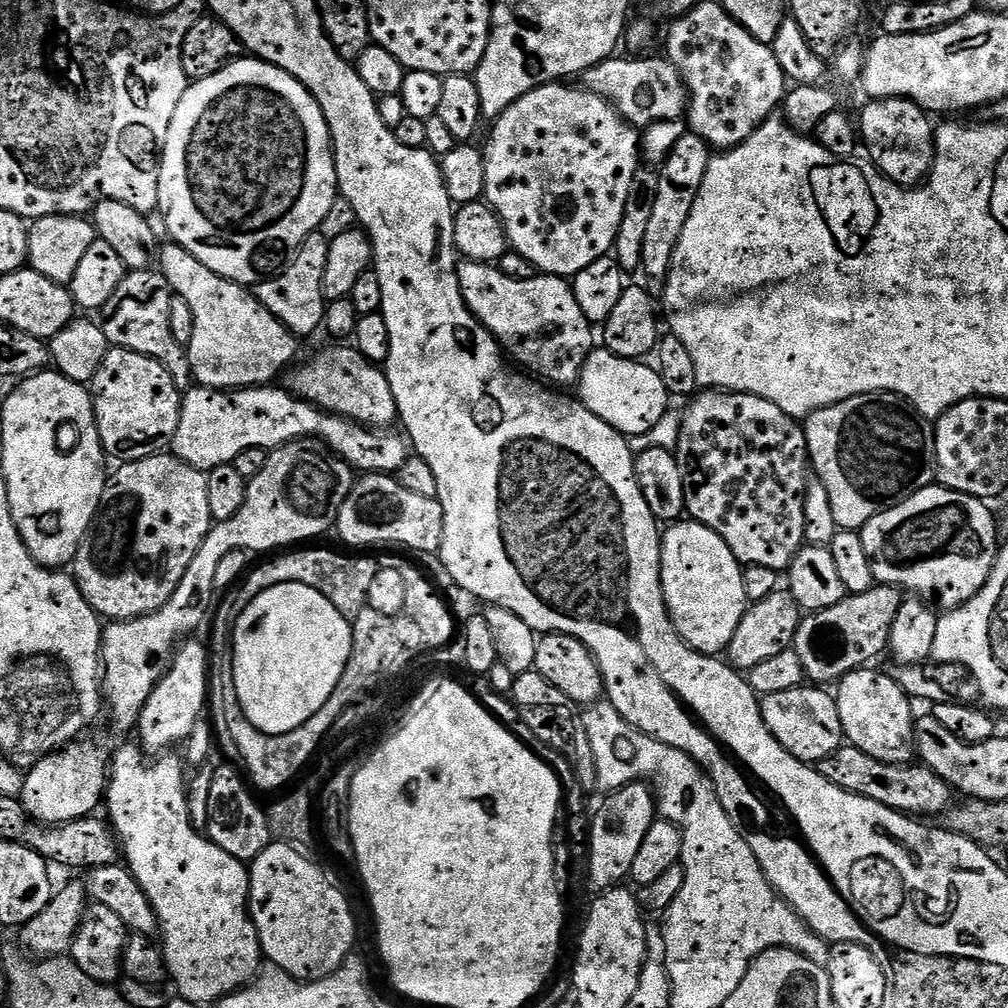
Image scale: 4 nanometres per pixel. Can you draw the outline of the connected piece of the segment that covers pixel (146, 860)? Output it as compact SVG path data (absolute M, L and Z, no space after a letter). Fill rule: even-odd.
M136 748L117 751L111 762L106 816L118 837L126 867L132 871L132 877L138 886L142 886L156 911L168 980L176 983L179 999L189 1000L193 1006L212 1006L216 1001L241 991L262 968L260 939L248 902L250 868L245 861L226 854L226 850L219 848L201 829L193 826L188 813L188 788L184 784L185 765L182 760L180 765L179 758L172 756L176 754L164 754L148 765L144 761L145 753Z

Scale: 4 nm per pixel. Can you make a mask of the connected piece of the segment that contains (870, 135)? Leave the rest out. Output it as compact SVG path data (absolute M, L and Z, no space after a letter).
M886 98L885 100L869 99L868 105L858 115L860 135L863 147L868 148L867 159L875 164L876 168L888 180L905 186L916 186L927 177L936 161L936 134L933 117L925 109L919 108L912 100L902 98Z

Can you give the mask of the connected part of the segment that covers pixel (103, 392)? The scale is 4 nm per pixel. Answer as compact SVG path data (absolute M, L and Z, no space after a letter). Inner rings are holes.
M109 347L106 358L102 358L102 366L98 366L98 374L92 379L90 391L100 441L111 459L113 456L116 462L141 460L147 456L159 456L171 449L174 434L178 434L182 392L157 360L134 350Z

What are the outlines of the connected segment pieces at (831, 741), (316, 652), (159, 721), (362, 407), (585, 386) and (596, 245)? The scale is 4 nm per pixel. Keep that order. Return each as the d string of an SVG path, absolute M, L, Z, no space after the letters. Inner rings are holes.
M801 686L794 690L782 690L782 694L770 694L760 700L762 718L778 738L778 742L794 758L813 766L819 765L834 750L845 747L844 731L838 714L835 695L820 686Z
M301 584L270 586L270 590L262 590L262 594L242 610L232 631L234 682L246 718L265 737L284 738L295 733L326 706L354 651L352 628L348 624L351 624L349 617L343 616L318 590Z
M189 639L177 647L168 672L156 683L138 721L139 743L145 753L164 754L175 744L183 745L194 726L201 723L210 700L210 652L196 641ZM189 643L189 644L188 644ZM144 743L144 744L143 744Z
M332 346L325 352L309 358L305 364L297 363L291 369L292 395L313 404L321 412L330 412L357 424L377 430L388 430L397 423L394 390L390 390L387 371L381 365L372 364L352 346Z
M603 346L597 347L582 366L578 381L580 403L625 438L654 430L654 426L658 426L658 418L669 411L670 397L659 371L649 364L627 360Z
M557 82L554 84L543 84L541 88L535 88L530 94L526 94L522 98L518 98L515 104L510 105L502 117L502 122L495 125L496 128L488 136L488 145L483 145L482 151L484 154L484 161L486 162L486 186L484 187L483 199L488 203L491 208L493 208L497 214L500 215L500 221L504 224L504 228L508 231L508 243L510 245L511 251L522 254L522 258L526 258L529 262L536 267L537 273L543 274L545 276L559 276L561 278L574 278L582 270L586 270L586 266L590 266L590 262L598 262L598 258L609 255L613 251L614 245L616 243L616 235L618 234L618 226L622 226L622 214L626 210L626 198L630 194L630 186L634 182L634 174L636 169L641 167L642 164L642 136L637 129L633 128L627 120L621 116L620 111L614 107L610 101L606 98L602 98L598 94L588 91L587 88L583 86L575 86L576 88L571 88L571 83L568 82Z

